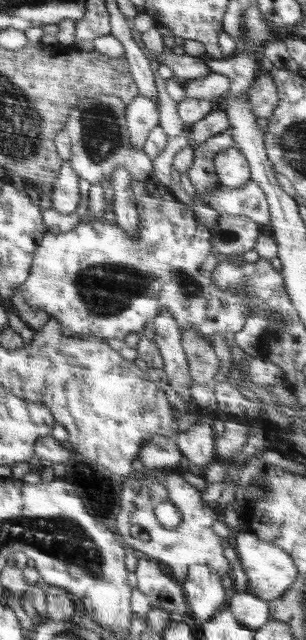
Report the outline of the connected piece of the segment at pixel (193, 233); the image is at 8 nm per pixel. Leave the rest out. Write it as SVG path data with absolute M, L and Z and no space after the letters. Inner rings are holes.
M131 176L131 190L141 223L139 237L129 237L117 223L95 220L80 223L65 233L48 231L35 249L27 280L21 284L20 293L25 301L33 309L46 311L69 336L93 335L104 341L109 337L124 339L130 333L142 333L146 323L152 321L161 308L169 310L171 317L177 321L179 332L183 333L187 326L195 326L211 345L215 332L232 331L236 334L241 331L249 304L237 298L229 288L219 288L213 284L213 271L225 261L236 265L246 263L243 256L215 253L209 243L209 228L201 225L195 219L195 213L156 177L140 180Z

